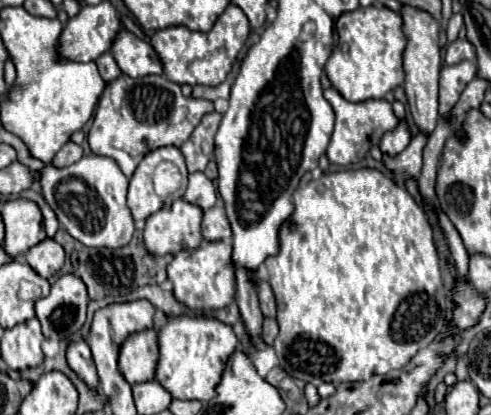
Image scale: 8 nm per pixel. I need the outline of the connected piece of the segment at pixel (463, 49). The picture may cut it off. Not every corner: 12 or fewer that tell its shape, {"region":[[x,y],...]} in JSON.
{"region":[[467,39],[447,45],[443,61],[475,61],[473,45]]}

